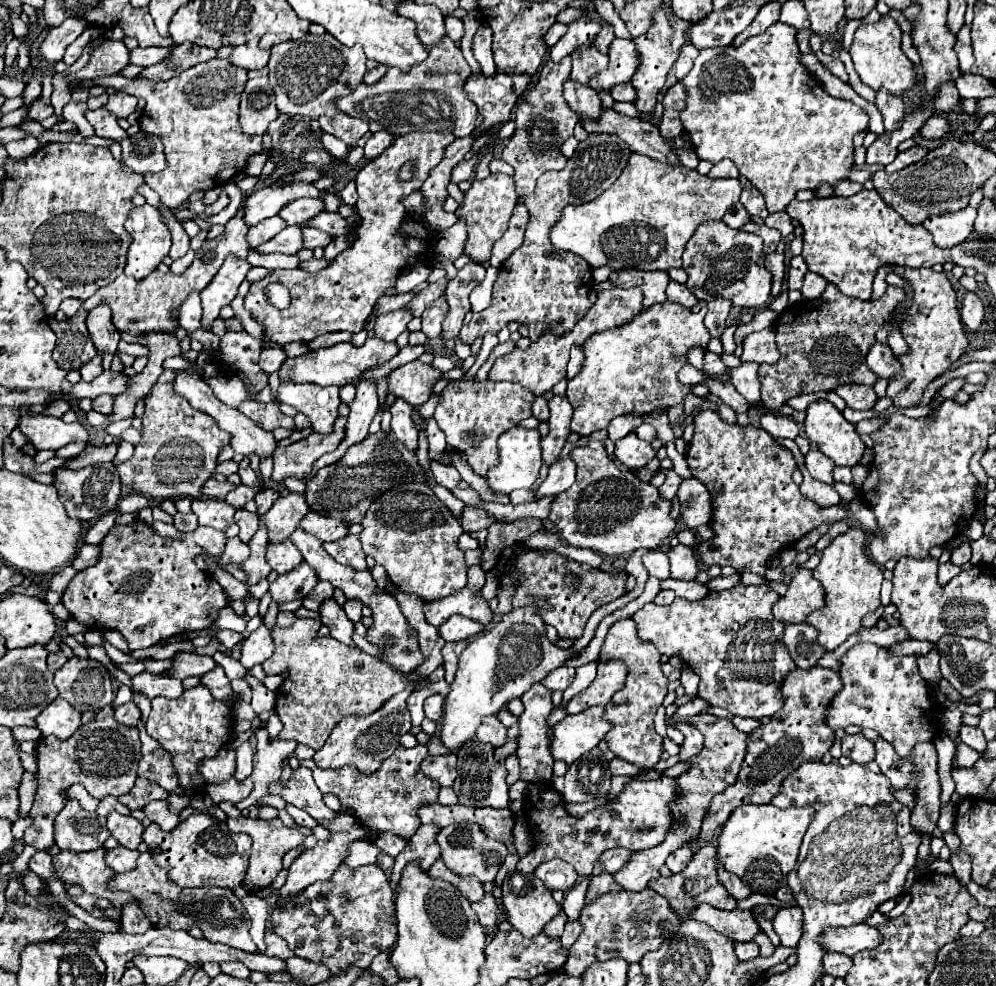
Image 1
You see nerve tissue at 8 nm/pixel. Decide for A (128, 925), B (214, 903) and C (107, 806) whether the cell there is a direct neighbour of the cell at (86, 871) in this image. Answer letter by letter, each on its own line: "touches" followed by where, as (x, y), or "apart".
A: touches (121, 907)
B: touches (117, 891)
C: apart

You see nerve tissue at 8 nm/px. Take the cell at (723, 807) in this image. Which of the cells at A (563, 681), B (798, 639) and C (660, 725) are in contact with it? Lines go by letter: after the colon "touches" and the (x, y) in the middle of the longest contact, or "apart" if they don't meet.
A: apart
B: touches (806, 668)
C: apart

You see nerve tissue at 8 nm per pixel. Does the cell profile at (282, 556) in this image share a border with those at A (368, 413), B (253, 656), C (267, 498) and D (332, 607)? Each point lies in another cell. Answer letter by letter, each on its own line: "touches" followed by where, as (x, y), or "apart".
A: apart
B: apart
C: apart
D: apart

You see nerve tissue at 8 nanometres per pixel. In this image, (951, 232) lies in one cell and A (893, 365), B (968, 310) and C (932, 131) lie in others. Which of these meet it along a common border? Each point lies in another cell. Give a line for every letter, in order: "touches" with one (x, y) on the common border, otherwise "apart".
A: apart
B: apart
C: apart

